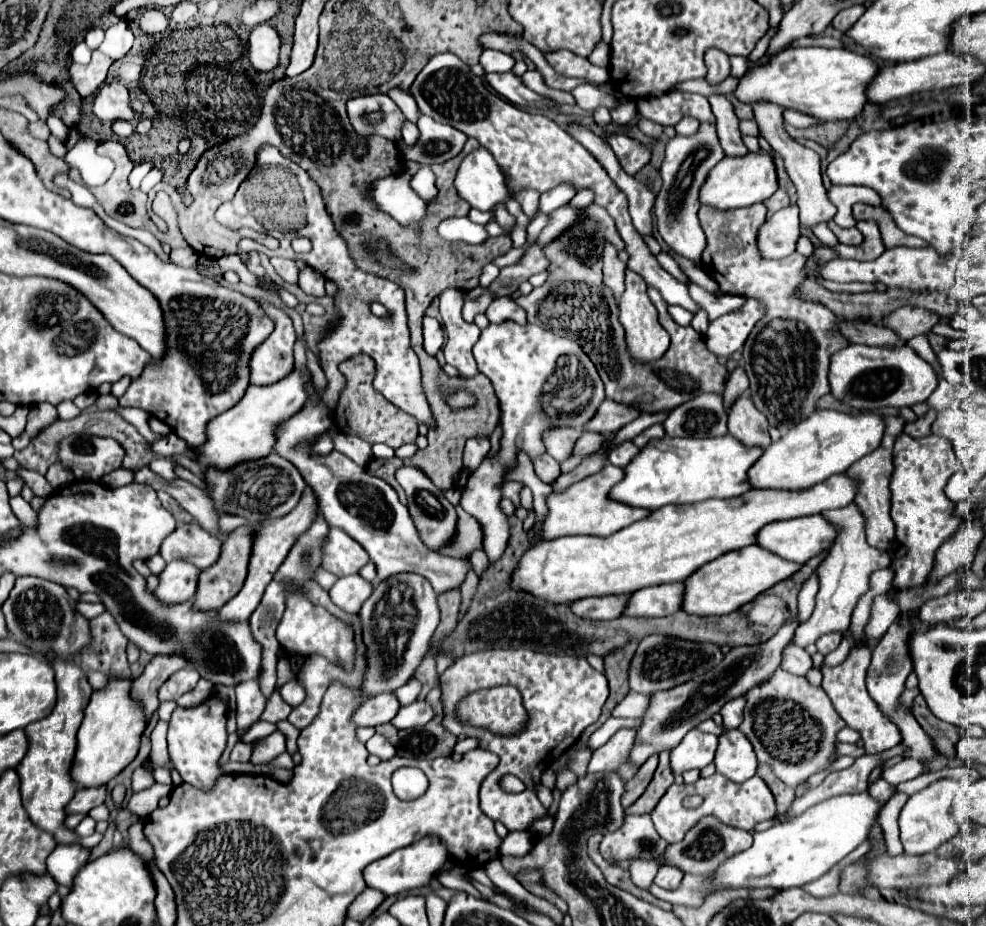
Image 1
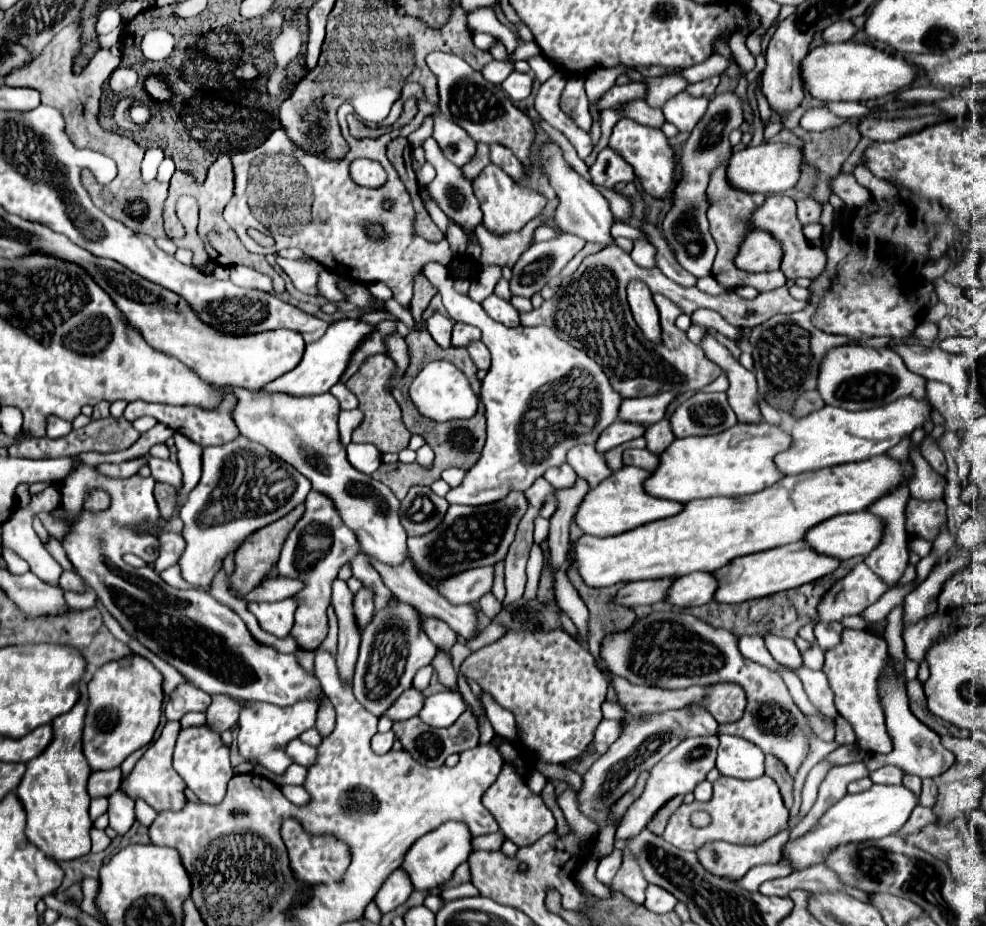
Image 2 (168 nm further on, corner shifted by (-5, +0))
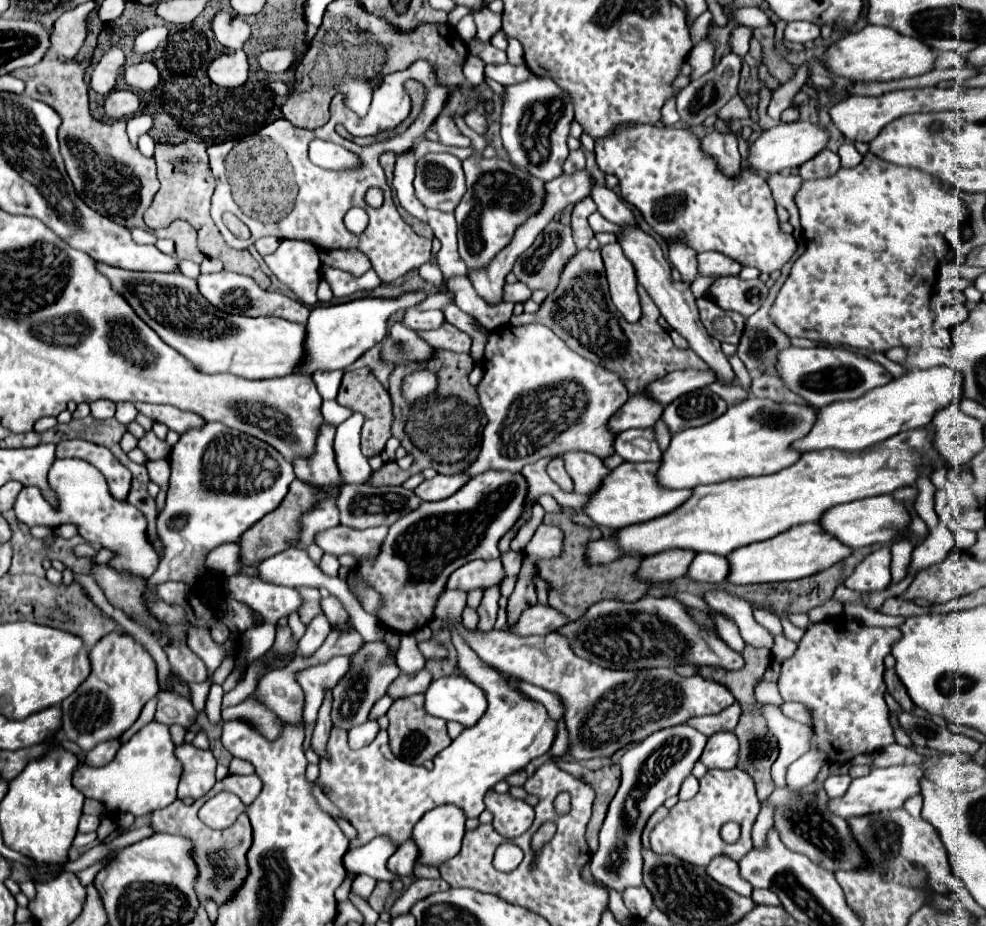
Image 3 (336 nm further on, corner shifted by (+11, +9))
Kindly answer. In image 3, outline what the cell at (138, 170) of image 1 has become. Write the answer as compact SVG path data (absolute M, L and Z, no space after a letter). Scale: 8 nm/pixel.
M136 115L128 119L128 137L132 145L138 145L140 135L144 135L152 127L152 117L150 115Z

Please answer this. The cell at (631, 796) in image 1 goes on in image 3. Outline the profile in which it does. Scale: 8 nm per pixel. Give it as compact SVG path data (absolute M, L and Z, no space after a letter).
M556 759L556 765L564 771L568 771L570 775L574 775L576 779L592 785L592 789L596 791L596 801L594 801L594 813L592 813L592 819L588 823L588 829L586 829L586 841L588 841L588 849L590 853L596 853L598 849L598 831L600 831L600 825L606 817L606 811L608 811L608 805L612 801L612 797L616 795L618 787L620 787L620 765L618 763L612 763L612 765L606 765L598 771L590 771L578 763L568 763L564 759Z

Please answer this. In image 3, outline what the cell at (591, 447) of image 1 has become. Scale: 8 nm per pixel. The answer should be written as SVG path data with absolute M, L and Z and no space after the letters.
M642 393L634 395L616 411L614 417L610 417L608 429L612 433L622 433L626 429L652 427L658 421L662 409L664 407L652 401L648 395L642 395Z

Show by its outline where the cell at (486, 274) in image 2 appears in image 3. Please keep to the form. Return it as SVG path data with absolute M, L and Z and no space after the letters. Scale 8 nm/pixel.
M449 291L448 293L435 293L429 296L426 300L422 303L414 306L411 309L416 310L430 310L430 309L437 309L443 311L443 308L446 304L449 304L453 301L454 294L453 292Z

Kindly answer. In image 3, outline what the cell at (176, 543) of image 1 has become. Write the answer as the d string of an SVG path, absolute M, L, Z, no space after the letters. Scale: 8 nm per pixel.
M58 459L48 473L48 485L56 493L58 499L56 505L48 503L38 487L24 487L20 491L14 511L22 523L30 527L32 525L58 527L62 523L76 523L78 533L86 541L100 543L102 547L116 551L116 557L108 561L112 563L114 569L130 571L142 577L150 577L156 571L158 555L152 549L152 543L146 535L146 517L128 501L116 501L108 493L108 485L96 467L92 467L82 459Z

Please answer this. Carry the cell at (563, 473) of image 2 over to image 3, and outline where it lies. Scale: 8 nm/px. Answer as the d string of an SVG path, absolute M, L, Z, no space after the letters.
M554 457L554 459L548 463L546 471L548 471L550 479L552 479L552 481L556 481L564 491L572 491L572 479L568 477L568 473L566 473L564 463L562 463L562 459L560 459L560 457Z

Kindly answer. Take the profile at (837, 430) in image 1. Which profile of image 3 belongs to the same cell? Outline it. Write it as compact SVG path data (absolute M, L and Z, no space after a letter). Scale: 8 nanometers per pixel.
M948 367L910 369L904 377L892 379L884 387L876 387L866 395L850 401L834 401L816 409L816 423L810 433L792 443L792 449L806 453L818 449L862 451L870 445L886 441L902 431L924 427L932 421L932 415L952 403L952 391L956 387L958 373Z

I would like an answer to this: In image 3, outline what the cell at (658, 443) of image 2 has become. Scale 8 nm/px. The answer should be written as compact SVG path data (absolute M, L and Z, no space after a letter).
M656 421L656 423L654 423L654 427L652 427L652 431L654 431L654 435L656 435L656 441L658 441L660 449L662 449L662 451L666 451L666 447L668 447L668 443L670 443L668 427L666 427L662 421Z

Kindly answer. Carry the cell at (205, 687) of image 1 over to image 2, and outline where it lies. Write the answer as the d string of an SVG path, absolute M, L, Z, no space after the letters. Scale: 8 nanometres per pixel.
M190 712L180 720L182 728L190 728L190 726L204 726L206 724L206 714L198 714L198 712Z

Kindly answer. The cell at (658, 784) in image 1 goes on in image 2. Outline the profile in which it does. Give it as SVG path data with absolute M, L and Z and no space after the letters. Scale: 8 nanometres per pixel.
M678 796L678 798L674 798L674 800L670 800L654 818L652 818L652 822L648 824L648 830L654 834L662 834L664 832L664 828L666 828L666 822L668 822L668 818L670 818L670 814L676 810L676 808L680 808L680 804L682 804L682 796Z

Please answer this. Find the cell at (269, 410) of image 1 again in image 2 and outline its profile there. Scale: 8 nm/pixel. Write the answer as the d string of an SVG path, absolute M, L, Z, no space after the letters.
M346 318L346 320L338 320L338 322L332 322L330 328L326 330L326 334L308 344L306 346L306 352L304 352L304 358L302 362L288 374L280 376L278 380L270 382L268 386L264 386L266 392L286 392L286 394L294 394L294 396L312 396L312 394L324 394L328 392L344 374L344 370L348 368L348 362L352 358L352 354L360 348L360 344L376 330L376 326L372 324L366 324L362 320L352 320L352 318Z

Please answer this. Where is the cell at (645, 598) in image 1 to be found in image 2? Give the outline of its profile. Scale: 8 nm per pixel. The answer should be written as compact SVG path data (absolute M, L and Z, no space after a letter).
M696 572L684 578L678 578L668 590L666 600L680 608L700 606L700 604L710 602L716 590L718 590L718 580L712 572Z

